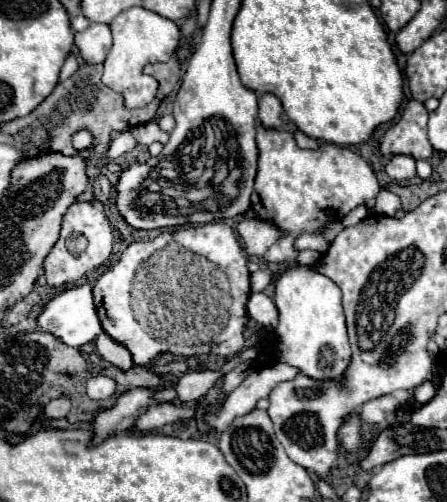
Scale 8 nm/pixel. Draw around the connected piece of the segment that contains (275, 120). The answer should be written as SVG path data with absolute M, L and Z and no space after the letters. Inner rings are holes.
M259 93L259 119L265 127L279 129L283 125L283 105L273 93Z

